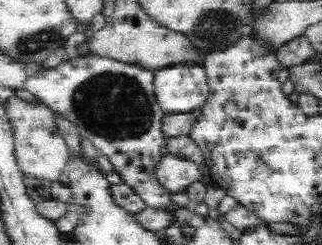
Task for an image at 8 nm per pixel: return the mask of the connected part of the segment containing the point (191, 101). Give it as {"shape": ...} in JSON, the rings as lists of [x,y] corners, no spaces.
{"shape":[[[185,61],[154,71],[154,93],[164,114],[191,113],[209,98],[210,86],[201,64]]]}

